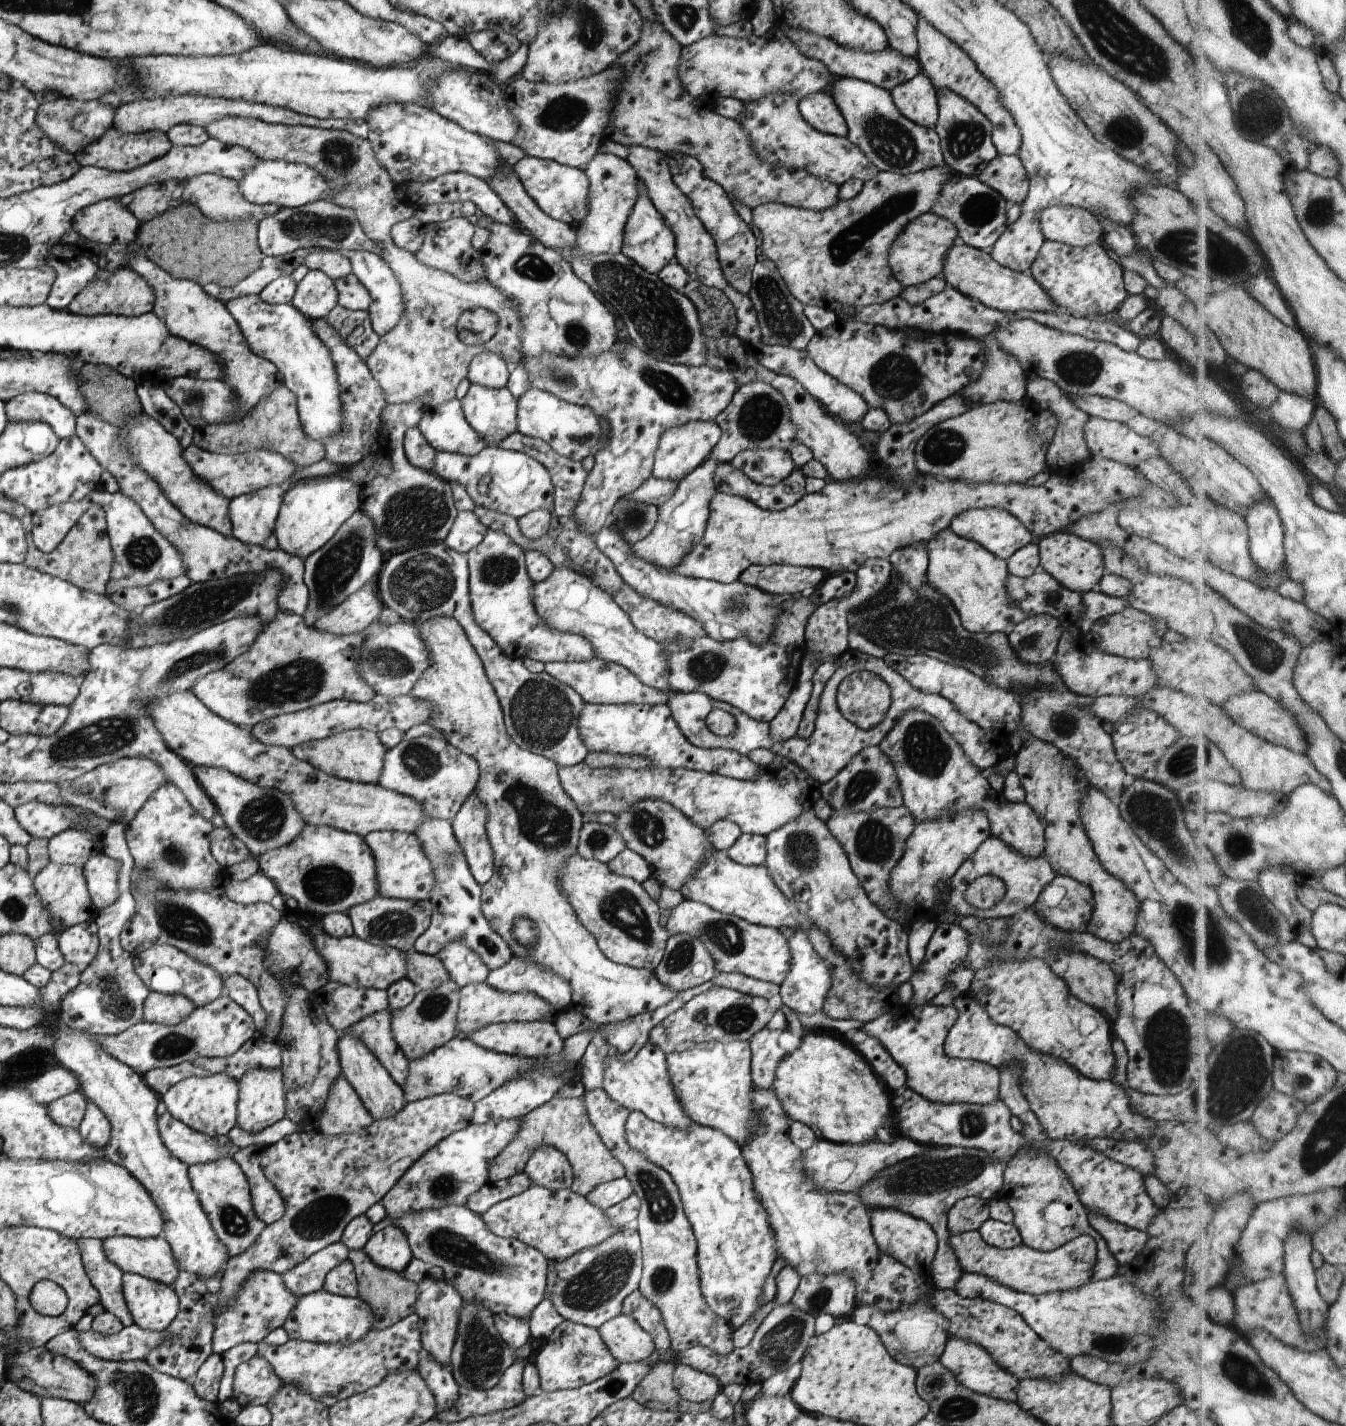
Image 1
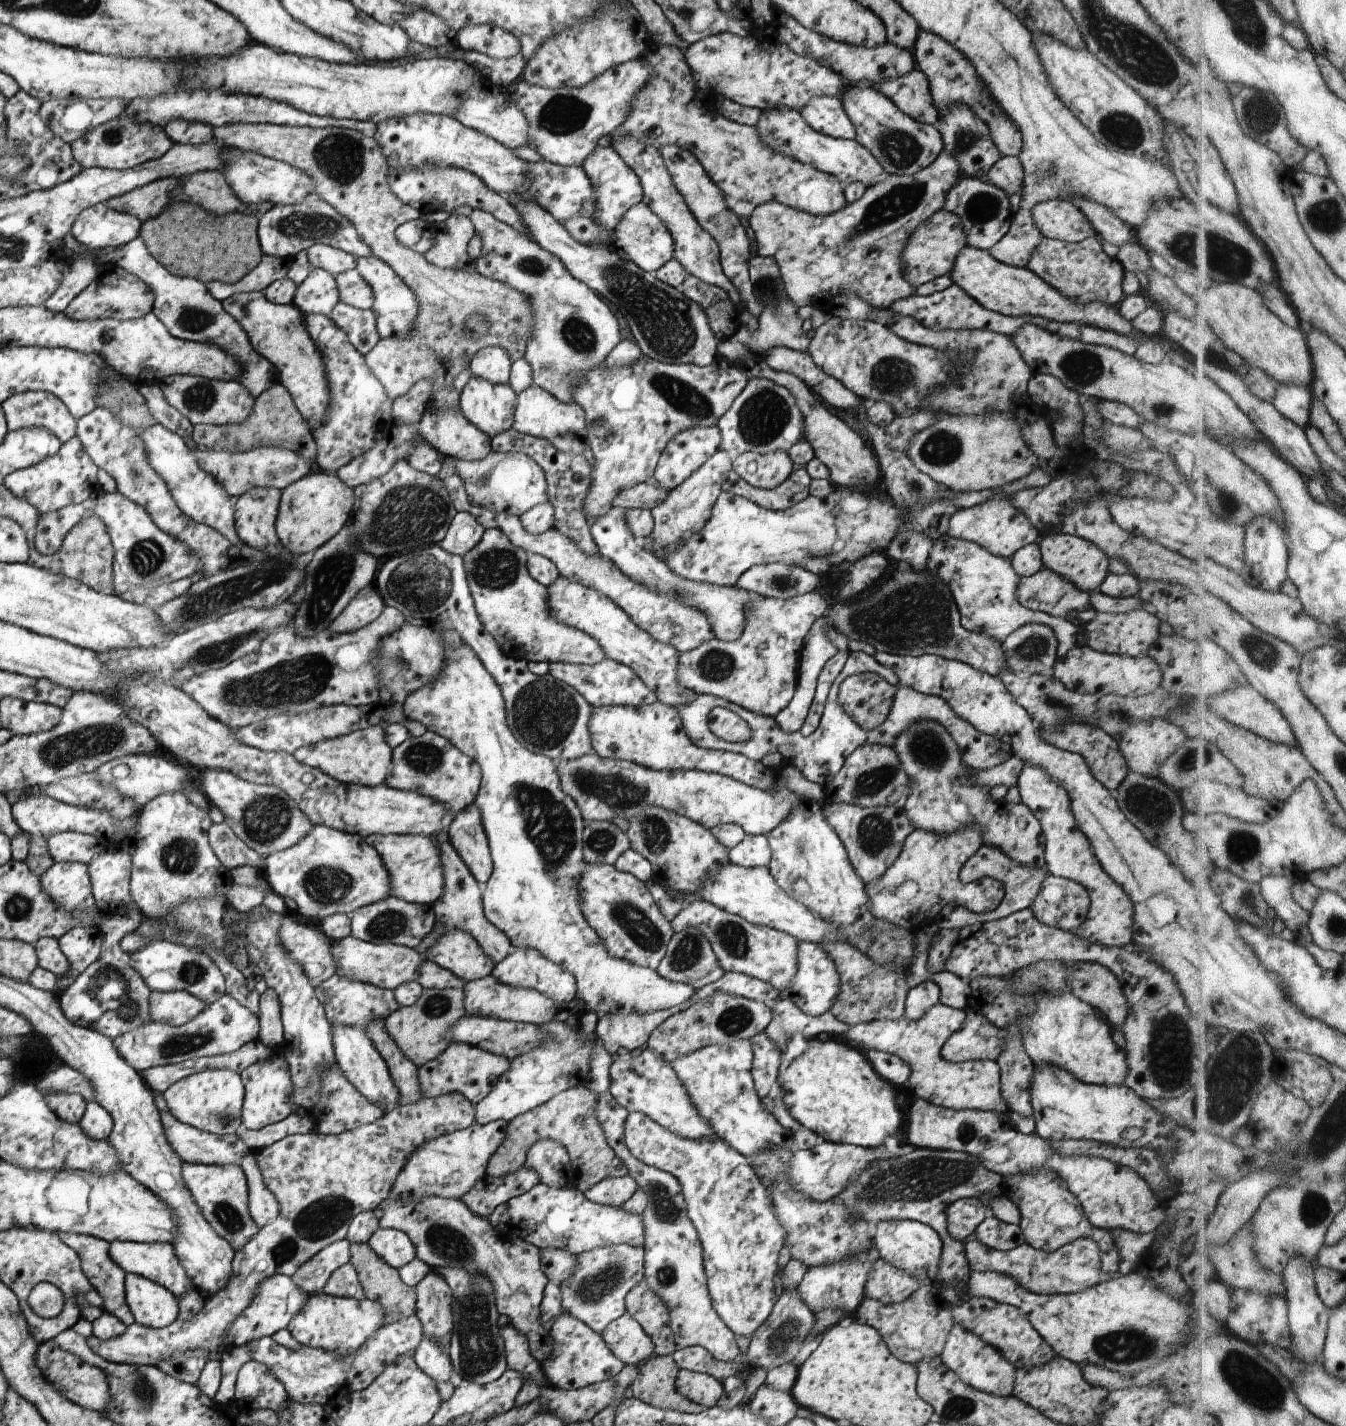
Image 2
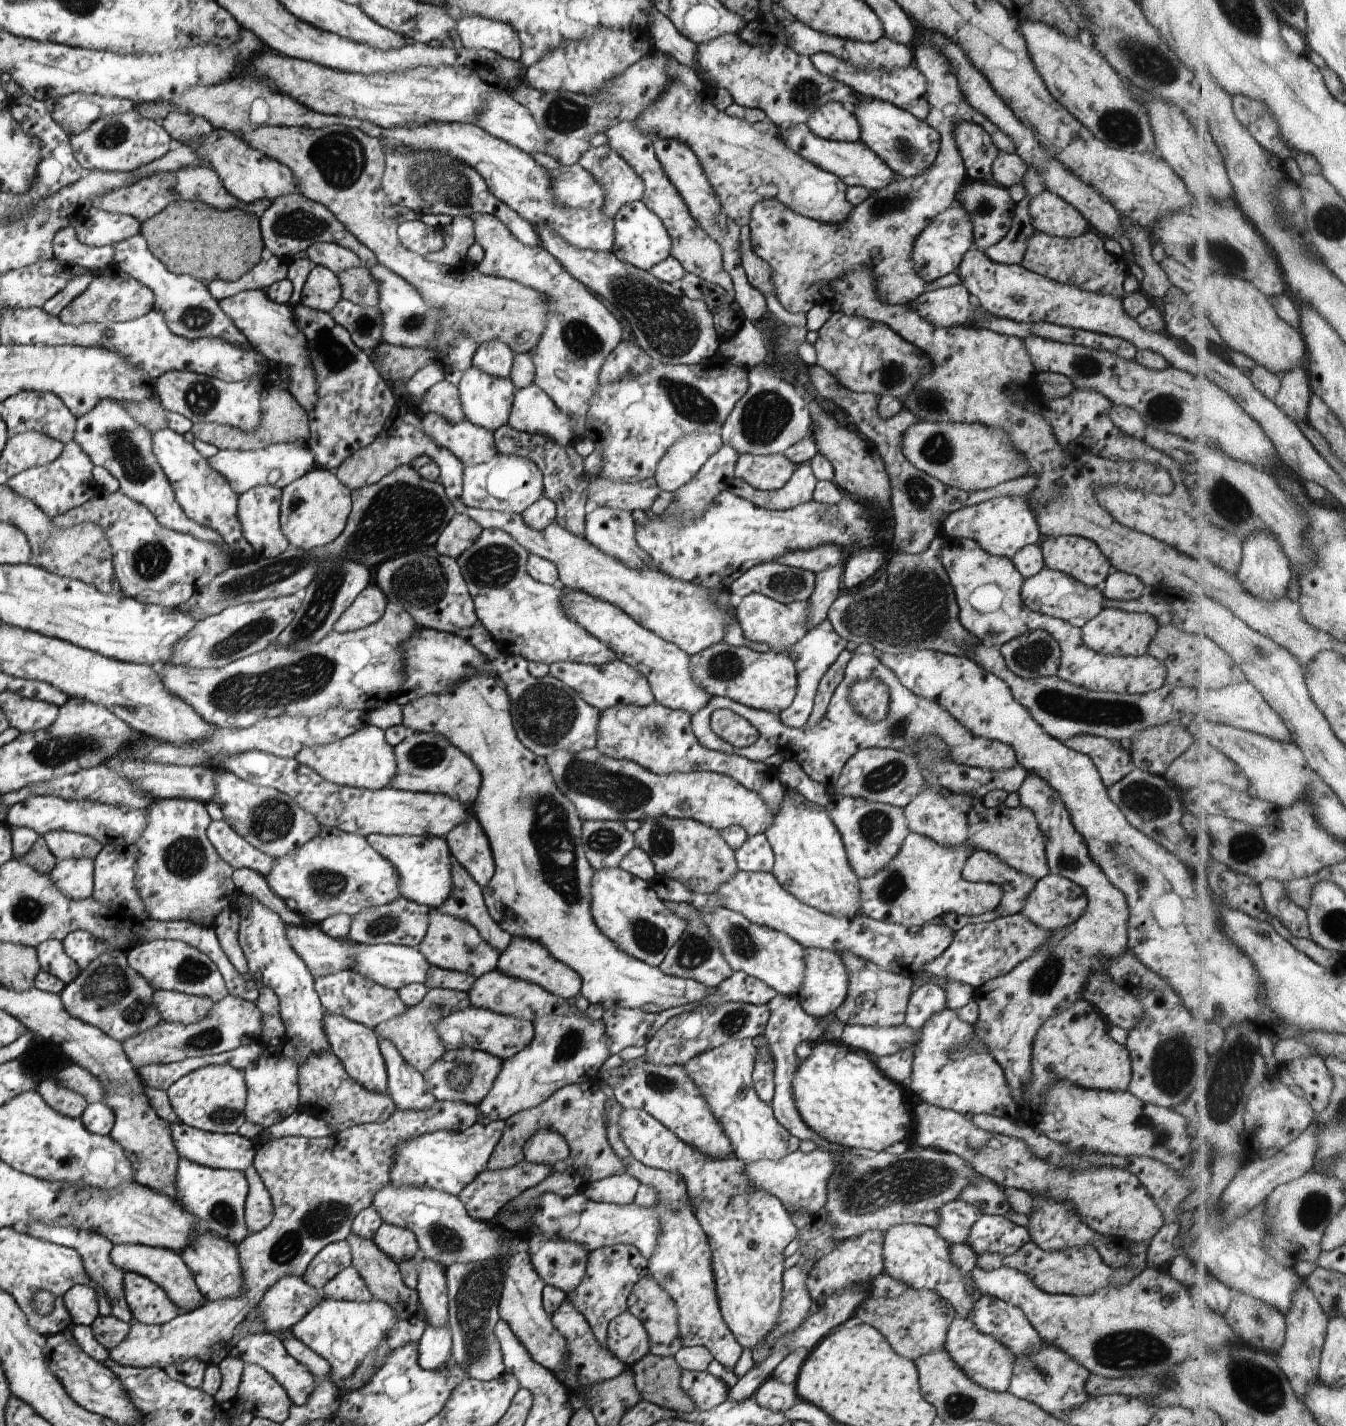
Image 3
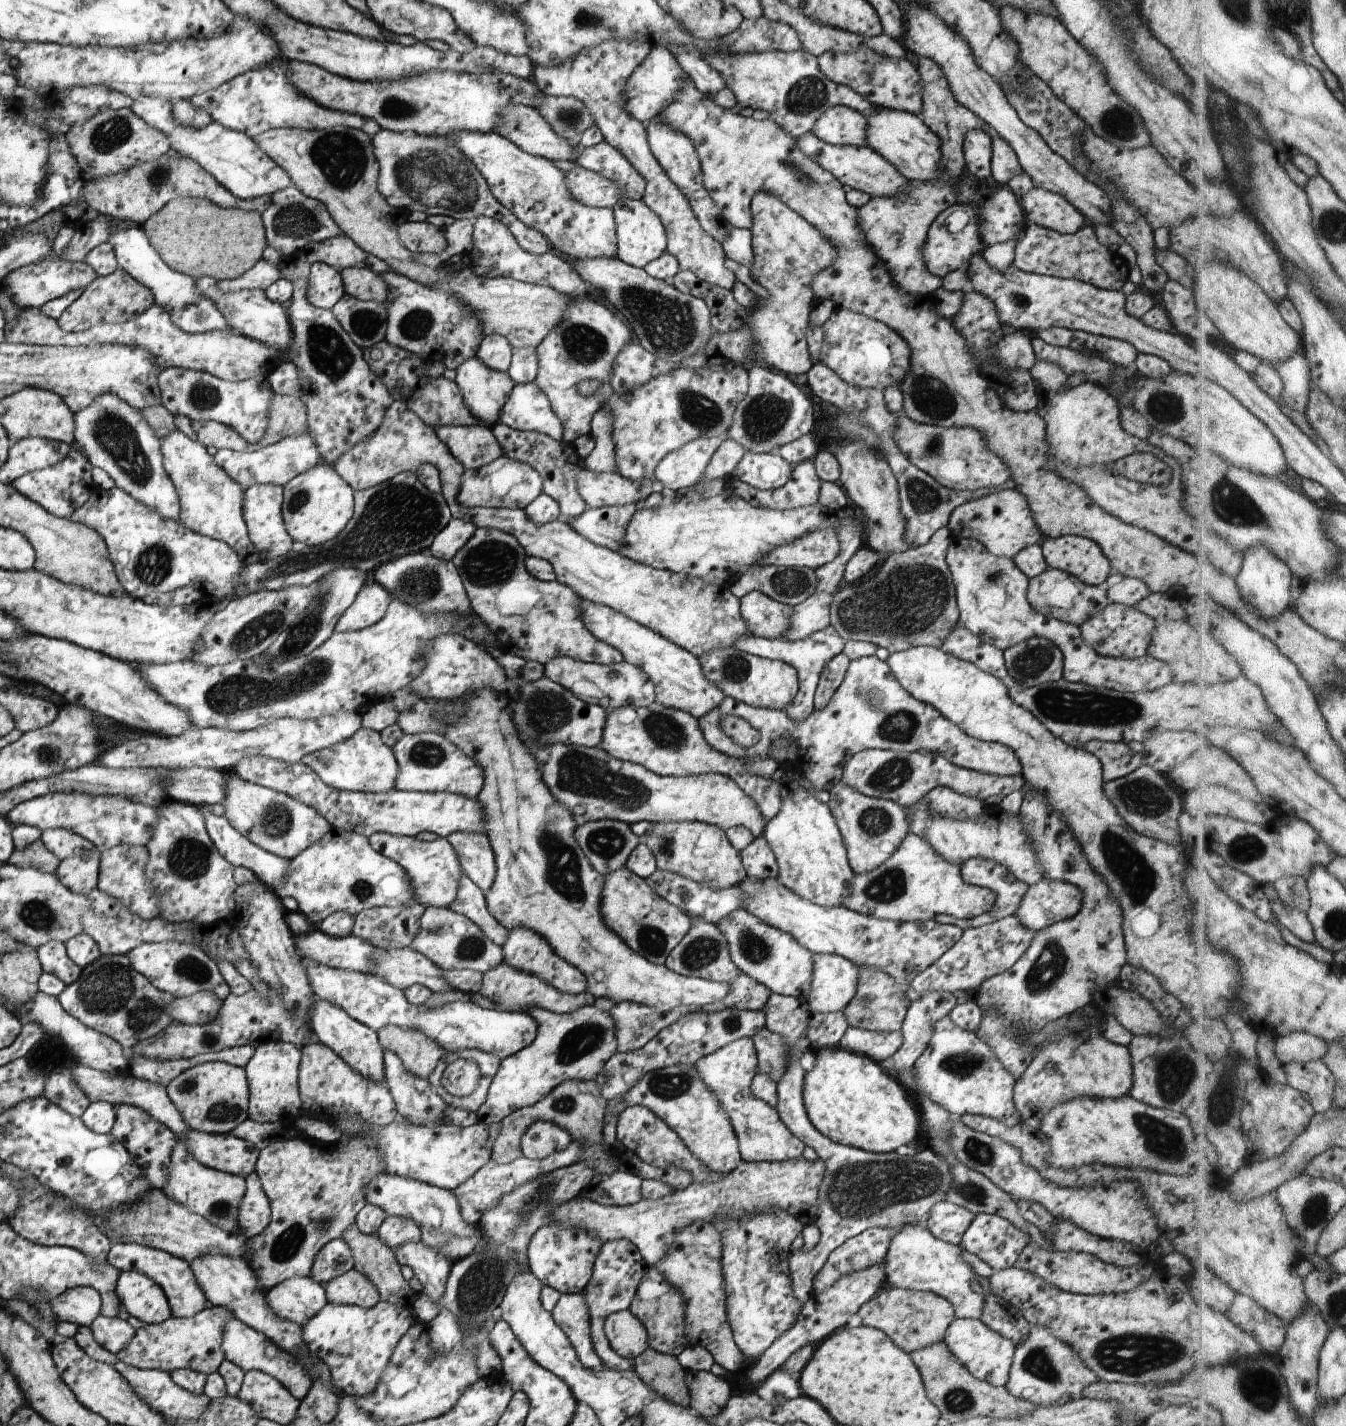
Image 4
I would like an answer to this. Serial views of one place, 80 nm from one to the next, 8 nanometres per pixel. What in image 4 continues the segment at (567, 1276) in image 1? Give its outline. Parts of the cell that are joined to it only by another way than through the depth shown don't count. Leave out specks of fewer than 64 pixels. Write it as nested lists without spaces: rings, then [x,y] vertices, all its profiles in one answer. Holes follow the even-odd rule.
[[[625,1239],[604,1242],[597,1251],[589,1280],[579,1294],[583,1297],[589,1315],[590,1339],[593,1350],[601,1359],[604,1368],[613,1369],[614,1371],[632,1370],[632,1362],[619,1357],[618,1353],[611,1350],[607,1337],[603,1332],[603,1323],[610,1314],[628,1308],[638,1282],[648,1268],[649,1265],[641,1258],[637,1247]]]

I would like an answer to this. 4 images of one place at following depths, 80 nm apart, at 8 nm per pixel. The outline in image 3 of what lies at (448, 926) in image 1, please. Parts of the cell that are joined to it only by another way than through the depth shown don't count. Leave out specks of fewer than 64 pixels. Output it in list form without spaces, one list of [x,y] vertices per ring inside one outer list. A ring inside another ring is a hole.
[[[453,856],[450,858],[450,881],[449,896],[436,906],[435,910],[444,915],[463,919],[475,928],[483,941],[501,954],[512,938],[493,922],[487,912],[481,887]]]

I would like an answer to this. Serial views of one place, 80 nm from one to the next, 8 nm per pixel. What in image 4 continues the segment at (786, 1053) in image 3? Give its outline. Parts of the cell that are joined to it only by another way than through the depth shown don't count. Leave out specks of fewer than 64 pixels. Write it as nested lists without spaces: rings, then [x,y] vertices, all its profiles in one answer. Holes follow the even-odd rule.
[[[771,993],[762,1008],[764,1012],[764,1028],[770,1033],[779,1035],[786,1045],[788,1059],[782,1070],[780,1079],[776,1082],[776,1103],[774,1109],[777,1111],[781,1122],[793,1136],[796,1136],[804,1145],[811,1147],[815,1154],[824,1162],[824,1175],[818,1188],[818,1209],[813,1218],[813,1223],[820,1231],[820,1237],[816,1245],[808,1252],[801,1252],[801,1248],[789,1253],[788,1273],[790,1278],[790,1290],[797,1302],[802,1304],[809,1298],[812,1292],[812,1278],[821,1268],[824,1258],[848,1238],[863,1232],[871,1227],[900,1227],[901,1225],[923,1224],[929,1216],[930,1208],[939,1201],[946,1198],[946,1193],[952,1185],[950,1164],[937,1153],[933,1153],[928,1146],[922,1152],[915,1155],[898,1155],[890,1153],[870,1153],[863,1149],[856,1149],[849,1145],[840,1145],[831,1142],[826,1136],[819,1134],[813,1128],[811,1122],[806,1117],[805,1109],[802,1105],[802,1078],[804,1075],[799,1058],[801,1052],[797,1042],[806,1037],[808,1027],[808,1014],[799,1000],[789,995]]]

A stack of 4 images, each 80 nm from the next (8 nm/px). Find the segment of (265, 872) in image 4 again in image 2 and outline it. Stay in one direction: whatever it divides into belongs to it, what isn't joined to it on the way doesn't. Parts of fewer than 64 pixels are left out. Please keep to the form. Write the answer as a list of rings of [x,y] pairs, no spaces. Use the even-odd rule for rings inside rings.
[[[212,823],[208,829],[208,842],[220,863],[228,871],[240,866],[252,866],[259,874],[262,873],[264,857],[258,855],[225,823]]]

